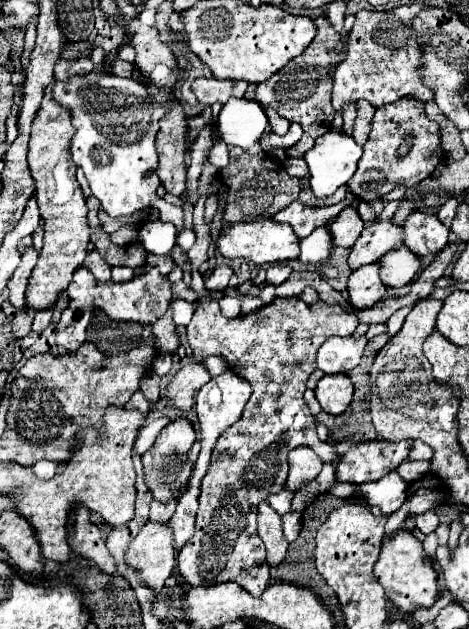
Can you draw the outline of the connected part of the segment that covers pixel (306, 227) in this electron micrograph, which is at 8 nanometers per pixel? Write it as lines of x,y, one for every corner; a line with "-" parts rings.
349,198
349,200
343,200
335,206
323,206
323,208
311,208
311,206
305,206
301,204
299,200
293,200
287,208
283,208
281,212
277,212
273,216
273,220
277,222
285,222
293,228
293,232
299,236
299,238
305,238
309,236
317,226
323,226
323,224
329,224
345,206
349,204
355,204
355,198

